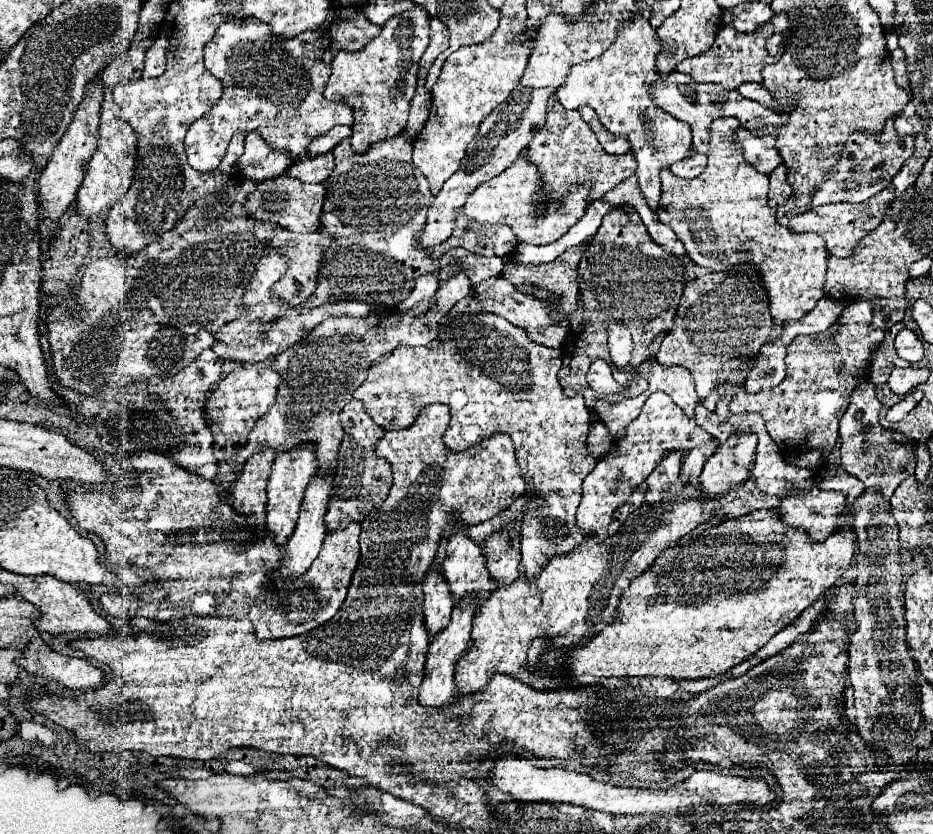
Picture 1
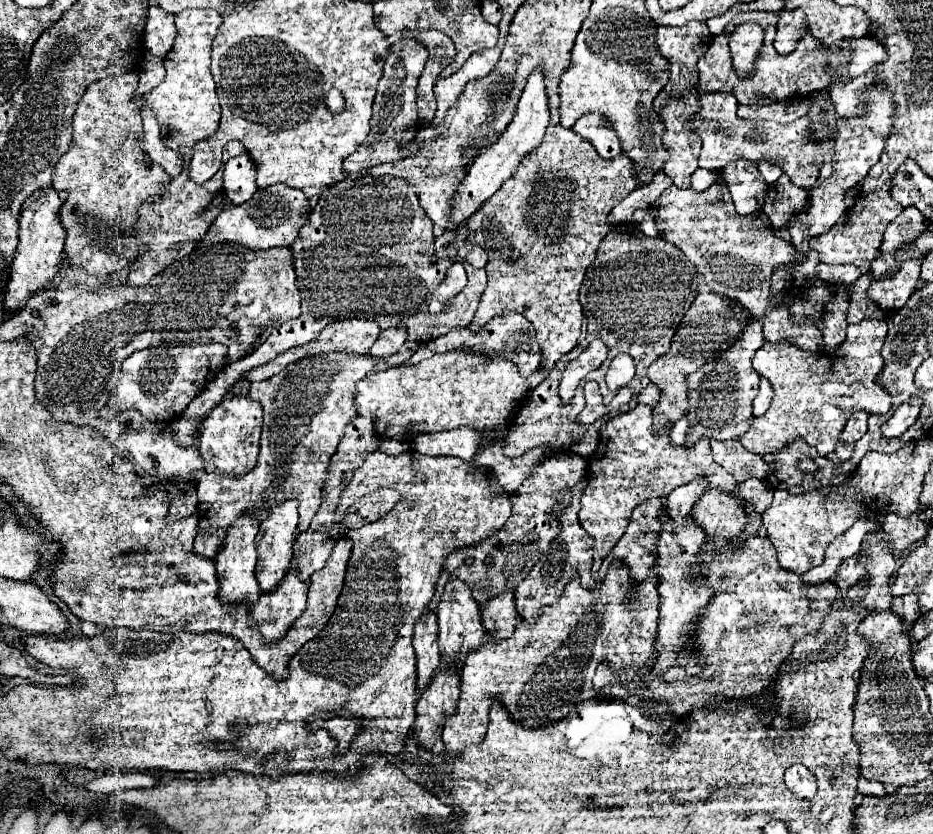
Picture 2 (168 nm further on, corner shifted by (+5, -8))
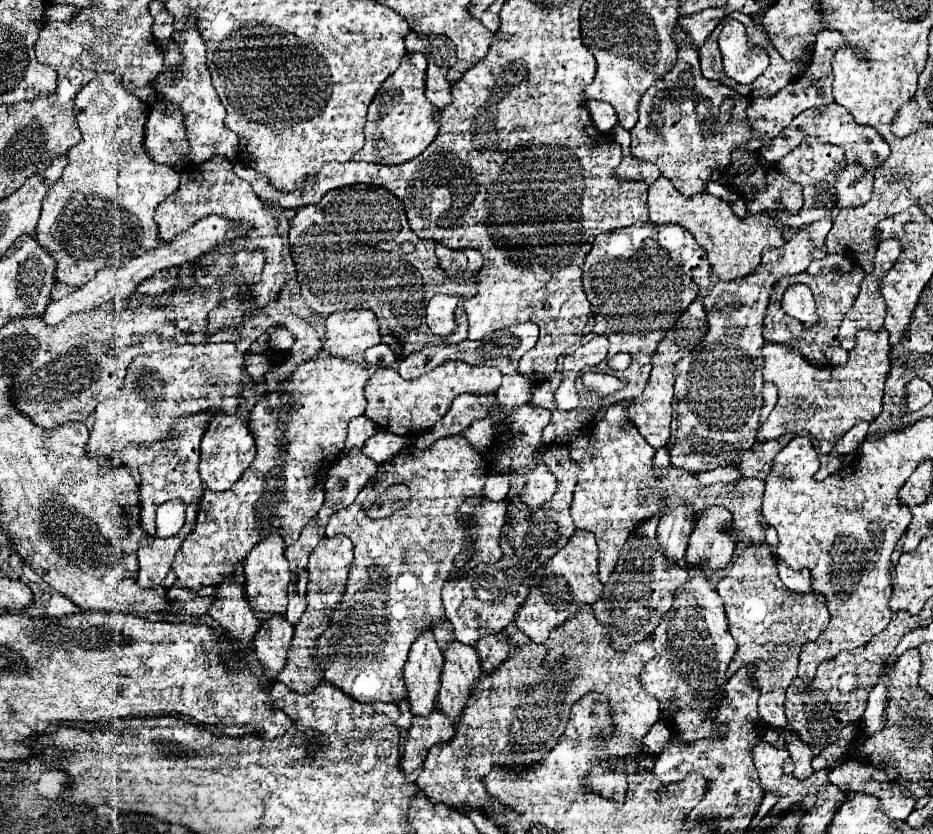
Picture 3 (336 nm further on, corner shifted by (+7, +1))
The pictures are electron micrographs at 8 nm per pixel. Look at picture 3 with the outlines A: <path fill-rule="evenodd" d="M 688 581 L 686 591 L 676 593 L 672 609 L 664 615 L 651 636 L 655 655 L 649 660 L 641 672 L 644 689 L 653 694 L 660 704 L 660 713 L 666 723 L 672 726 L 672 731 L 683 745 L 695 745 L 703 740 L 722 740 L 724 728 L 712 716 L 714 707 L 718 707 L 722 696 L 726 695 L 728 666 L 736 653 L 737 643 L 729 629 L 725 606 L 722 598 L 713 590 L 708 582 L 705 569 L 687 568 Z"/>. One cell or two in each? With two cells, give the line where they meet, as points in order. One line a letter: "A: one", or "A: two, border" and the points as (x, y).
A: one

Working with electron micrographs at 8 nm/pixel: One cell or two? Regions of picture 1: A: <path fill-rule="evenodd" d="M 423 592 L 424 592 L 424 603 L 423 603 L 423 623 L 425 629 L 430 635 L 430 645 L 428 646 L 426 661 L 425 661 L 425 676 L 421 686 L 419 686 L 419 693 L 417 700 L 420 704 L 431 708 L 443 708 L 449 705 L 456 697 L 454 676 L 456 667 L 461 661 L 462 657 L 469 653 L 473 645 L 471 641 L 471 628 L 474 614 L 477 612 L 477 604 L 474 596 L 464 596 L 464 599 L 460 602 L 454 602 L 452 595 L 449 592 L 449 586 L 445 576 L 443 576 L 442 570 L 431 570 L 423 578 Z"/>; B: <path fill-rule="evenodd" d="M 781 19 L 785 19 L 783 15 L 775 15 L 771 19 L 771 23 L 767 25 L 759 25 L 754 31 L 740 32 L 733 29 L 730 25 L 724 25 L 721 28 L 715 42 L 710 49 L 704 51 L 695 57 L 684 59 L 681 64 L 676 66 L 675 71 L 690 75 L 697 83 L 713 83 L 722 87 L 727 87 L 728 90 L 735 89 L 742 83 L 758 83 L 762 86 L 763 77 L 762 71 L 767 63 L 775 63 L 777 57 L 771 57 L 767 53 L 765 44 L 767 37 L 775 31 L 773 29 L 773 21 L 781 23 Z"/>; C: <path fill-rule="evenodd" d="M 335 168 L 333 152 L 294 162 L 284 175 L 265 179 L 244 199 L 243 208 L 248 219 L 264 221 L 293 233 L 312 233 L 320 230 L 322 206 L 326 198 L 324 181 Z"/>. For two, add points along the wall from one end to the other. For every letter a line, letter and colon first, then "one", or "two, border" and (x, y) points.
A: two, border (455, 603), (447, 625), (431, 638)
B: one
C: two, border (285, 174), (295, 176), (303, 181), (323, 183)

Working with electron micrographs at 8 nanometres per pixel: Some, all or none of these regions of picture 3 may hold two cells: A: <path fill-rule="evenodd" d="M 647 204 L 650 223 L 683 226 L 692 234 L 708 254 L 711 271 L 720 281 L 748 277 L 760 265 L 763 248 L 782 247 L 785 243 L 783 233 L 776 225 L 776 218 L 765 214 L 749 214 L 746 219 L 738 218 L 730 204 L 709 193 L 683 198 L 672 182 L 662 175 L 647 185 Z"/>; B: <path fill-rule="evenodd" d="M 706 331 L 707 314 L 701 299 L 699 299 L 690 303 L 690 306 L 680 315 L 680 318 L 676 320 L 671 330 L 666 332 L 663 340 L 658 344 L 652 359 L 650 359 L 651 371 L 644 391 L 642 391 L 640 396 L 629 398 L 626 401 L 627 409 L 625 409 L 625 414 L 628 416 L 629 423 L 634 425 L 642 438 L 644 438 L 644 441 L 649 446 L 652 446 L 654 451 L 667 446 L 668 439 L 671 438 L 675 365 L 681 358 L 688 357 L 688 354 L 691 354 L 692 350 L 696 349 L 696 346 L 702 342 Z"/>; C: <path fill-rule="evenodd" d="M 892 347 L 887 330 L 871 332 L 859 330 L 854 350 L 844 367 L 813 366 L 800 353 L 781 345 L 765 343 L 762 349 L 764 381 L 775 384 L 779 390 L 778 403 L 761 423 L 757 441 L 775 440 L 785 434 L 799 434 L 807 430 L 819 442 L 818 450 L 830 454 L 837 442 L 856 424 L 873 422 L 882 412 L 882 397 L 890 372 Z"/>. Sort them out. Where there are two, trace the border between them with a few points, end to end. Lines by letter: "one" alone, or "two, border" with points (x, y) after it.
A: one
B: one
C: one

